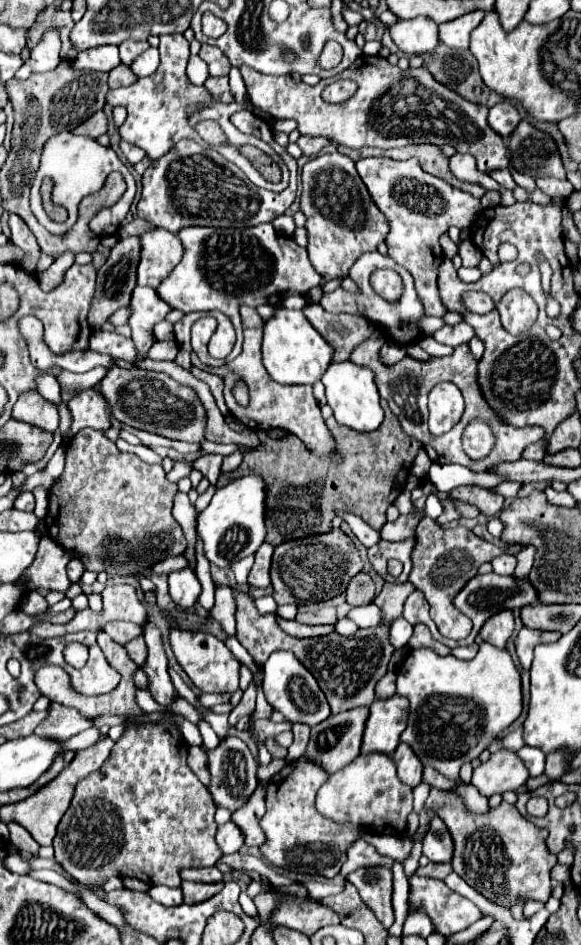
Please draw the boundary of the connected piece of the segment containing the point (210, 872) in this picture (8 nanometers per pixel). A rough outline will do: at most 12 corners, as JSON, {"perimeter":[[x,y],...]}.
{"perimeter":[[215,866],[187,868],[183,880],[215,884],[223,874]]}

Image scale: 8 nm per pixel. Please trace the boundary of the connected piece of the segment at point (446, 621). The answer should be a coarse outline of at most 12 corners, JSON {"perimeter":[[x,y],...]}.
{"perimeter":[[469,528],[415,530],[409,582],[445,638],[471,632],[451,600],[483,562],[515,554]]}

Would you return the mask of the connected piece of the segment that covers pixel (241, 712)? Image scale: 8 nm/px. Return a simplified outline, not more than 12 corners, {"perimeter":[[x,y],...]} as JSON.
{"perimeter":[[255,682],[243,692],[241,702],[231,710],[235,726],[243,716],[255,712]]}

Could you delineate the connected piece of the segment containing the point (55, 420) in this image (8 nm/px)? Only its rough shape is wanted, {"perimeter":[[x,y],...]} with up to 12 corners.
{"perimeter":[[37,388],[19,396],[15,420],[55,432],[57,406]]}

